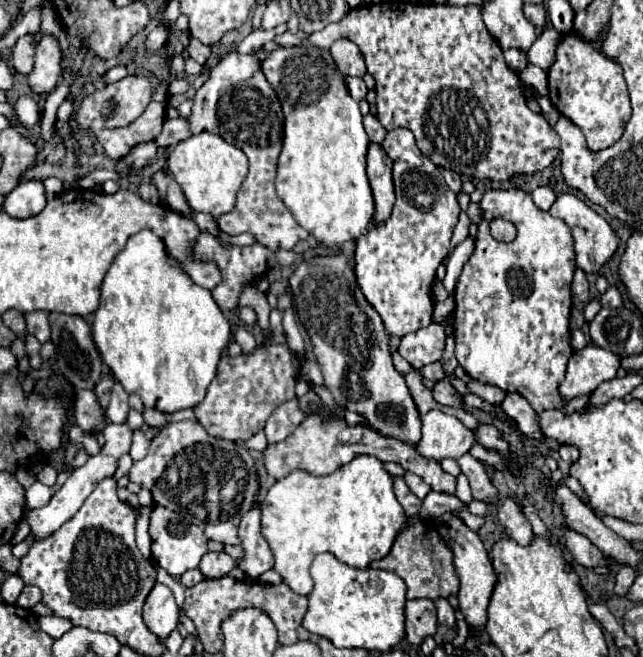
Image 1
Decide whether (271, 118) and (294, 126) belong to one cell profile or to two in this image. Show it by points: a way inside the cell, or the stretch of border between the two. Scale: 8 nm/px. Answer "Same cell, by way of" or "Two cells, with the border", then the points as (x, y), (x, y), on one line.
Two cells, with the border (261, 65), (261, 71), (263, 71), (265, 79), (267, 79), (269, 85), (271, 85), (279, 98), (284, 115), (283, 146), (277, 159), (276, 178)

